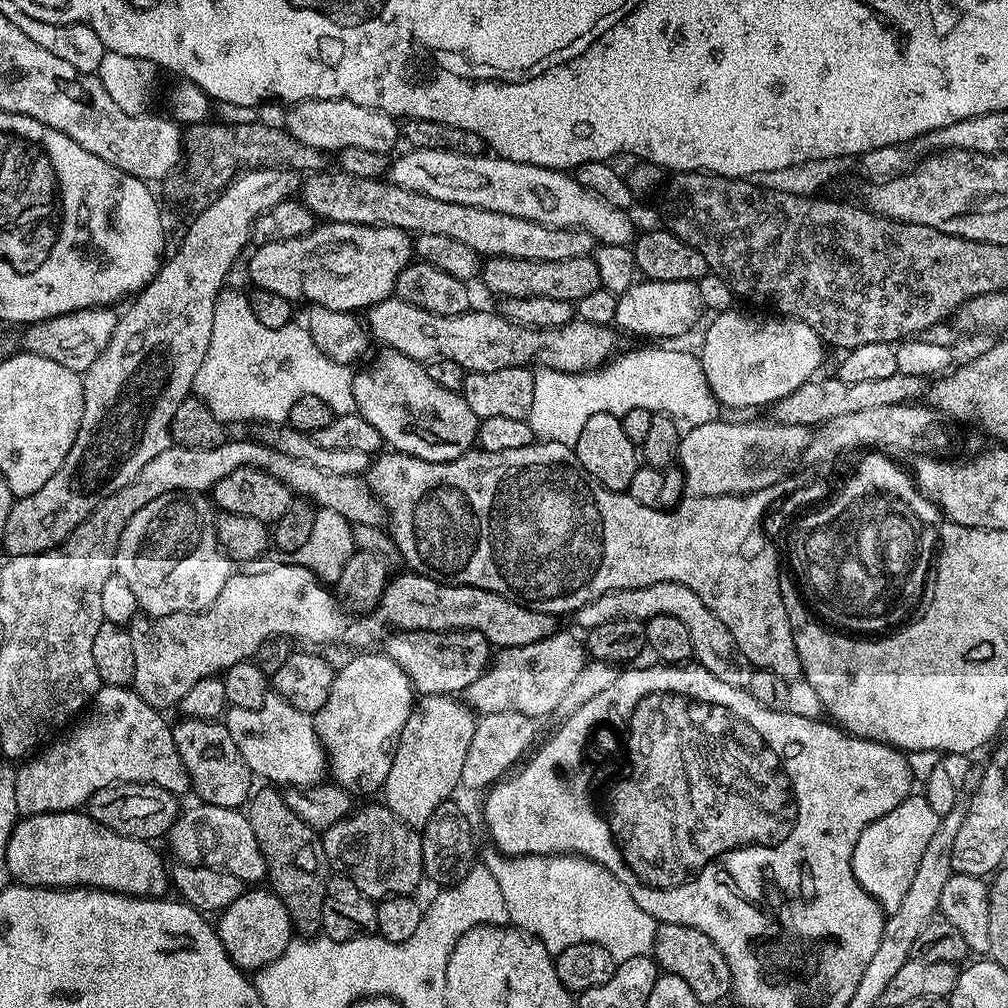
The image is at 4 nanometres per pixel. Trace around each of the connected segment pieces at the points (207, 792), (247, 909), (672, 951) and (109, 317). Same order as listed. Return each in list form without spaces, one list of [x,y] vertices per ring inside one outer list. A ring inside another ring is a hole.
[[[184,718],[181,721],[181,724],[173,723],[171,730],[182,766],[186,766],[191,791],[196,791],[205,804],[243,809],[254,791],[254,777],[250,766],[246,766],[246,758],[242,758],[242,750],[234,746],[230,730],[222,722],[214,720]]]
[[[252,886],[243,892],[237,900],[219,913],[214,927],[220,936],[222,946],[231,960],[241,970],[259,970],[286,950],[286,946],[294,939],[292,919],[276,893],[264,886]]]
[[[660,924],[656,930],[652,956],[657,967],[667,975],[682,978],[682,982],[686,982],[686,986],[694,990],[694,998],[698,998],[702,1006],[729,999],[732,990],[730,966],[722,950],[718,950],[718,946],[714,946],[714,942],[710,942],[710,938],[702,934],[702,930],[681,924]]]
[[[111,307],[83,308],[77,312],[67,312],[38,324],[27,325],[23,347],[42,358],[50,358],[50,362],[58,362],[58,366],[66,366],[66,370],[85,373],[98,354],[110,346],[110,338],[116,329],[117,313]]]

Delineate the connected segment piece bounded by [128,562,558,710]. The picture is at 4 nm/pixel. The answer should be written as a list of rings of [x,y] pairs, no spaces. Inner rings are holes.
[[[291,562],[276,564],[273,568],[262,569],[261,572],[244,572],[241,576],[240,573],[233,574],[226,586],[222,586],[222,594],[214,598],[209,608],[200,612],[175,612],[154,617],[147,614],[137,615],[128,628],[134,642],[134,678],[131,687],[151,708],[175,709],[180,700],[186,698],[187,692],[198,682],[202,682],[202,678],[220,676],[230,666],[243,660],[252,660],[258,646],[262,646],[262,642],[272,636],[287,636],[296,642],[305,640],[308,643],[305,645],[308,646],[357,644],[357,649],[368,650],[379,645],[376,643],[380,639],[381,643],[393,632],[477,632],[486,637],[489,645],[501,649],[530,646],[530,642],[538,642],[557,631],[557,617],[548,612],[535,612],[525,604],[507,600],[490,590],[461,584],[444,584],[441,580],[422,576],[411,570],[405,573],[405,576],[393,575],[384,587],[382,598],[375,608],[357,616],[347,611],[340,612],[333,589],[321,583],[319,577],[310,570]]]

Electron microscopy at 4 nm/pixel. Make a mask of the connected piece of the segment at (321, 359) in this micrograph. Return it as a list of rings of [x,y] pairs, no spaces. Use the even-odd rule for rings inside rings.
[[[221,295],[214,310],[214,330],[210,330],[210,346],[192,383],[192,392],[208,403],[210,410],[219,420],[229,425],[240,424],[243,420],[257,420],[260,424],[278,424],[277,426],[287,425],[290,410],[294,410],[294,402],[307,396],[322,398],[322,402],[326,402],[326,406],[330,406],[336,416],[355,413],[353,369],[330,359],[315,344],[307,327],[300,325],[299,328],[298,324],[293,322],[278,330],[270,330],[267,326],[262,326],[258,318],[254,318],[254,310],[247,295]]]

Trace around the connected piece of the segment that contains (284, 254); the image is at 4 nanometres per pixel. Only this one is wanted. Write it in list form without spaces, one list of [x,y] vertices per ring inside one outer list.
[[[331,222],[321,223],[319,226],[312,229],[311,232],[305,234],[305,236],[299,236],[298,238],[290,238],[289,240],[275,240],[269,244],[259,245],[255,249],[257,252],[252,257],[249,255],[248,260],[248,276],[256,283],[255,287],[264,292],[270,292],[272,294],[280,294],[282,298],[291,300],[293,302],[299,302],[299,300],[305,300],[308,306],[316,305],[318,307],[326,307],[330,310],[340,312],[359,313],[361,310],[367,310],[375,306],[378,302],[389,299],[396,291],[396,279],[398,274],[402,274],[402,270],[413,259],[414,256],[414,240],[409,233],[404,232],[400,228],[379,228],[378,226],[366,226],[365,224],[333,224]]]

